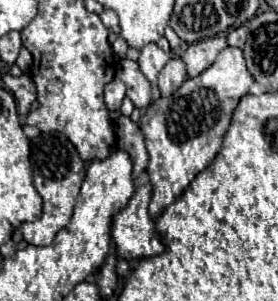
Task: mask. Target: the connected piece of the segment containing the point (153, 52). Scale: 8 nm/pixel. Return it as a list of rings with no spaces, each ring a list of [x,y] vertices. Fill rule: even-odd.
[[[148,43],[140,49],[140,59],[138,59],[138,65],[142,69],[142,73],[146,75],[146,79],[150,83],[156,83],[156,77],[160,73],[160,69],[168,63],[170,59],[170,53],[162,51],[156,43]]]

